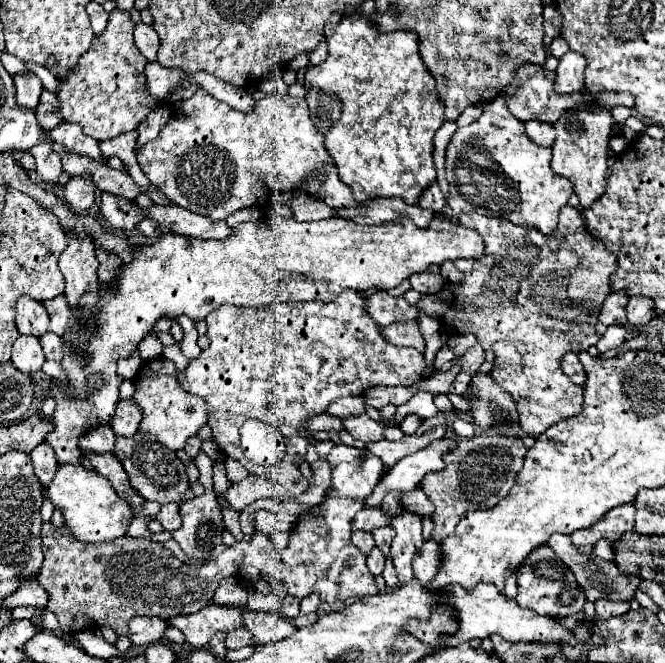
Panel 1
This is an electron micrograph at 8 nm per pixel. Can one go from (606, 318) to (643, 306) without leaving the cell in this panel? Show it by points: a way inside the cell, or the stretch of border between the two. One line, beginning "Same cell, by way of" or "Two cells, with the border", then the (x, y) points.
Two cells, with the border (628, 296), (626, 316), (629, 327)

